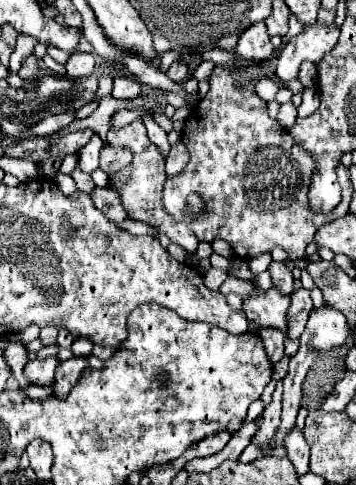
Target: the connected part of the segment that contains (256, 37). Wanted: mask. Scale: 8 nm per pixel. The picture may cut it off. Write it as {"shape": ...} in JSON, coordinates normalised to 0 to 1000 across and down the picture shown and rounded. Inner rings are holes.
{"shape":[[[722,45],[722,49],[705,49],[705,58],[694,58],[694,62],[671,74],[660,111],[666,111],[677,124],[728,132],[728,128],[761,120],[767,103],[772,103],[772,99],[767,99],[767,91],[756,87],[756,70],[750,70],[750,58],[744,58],[744,45]]]}

